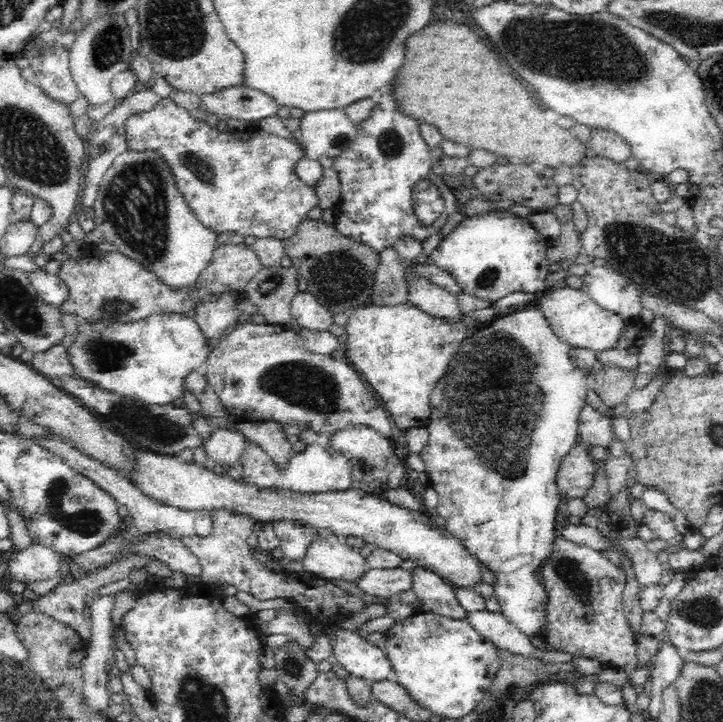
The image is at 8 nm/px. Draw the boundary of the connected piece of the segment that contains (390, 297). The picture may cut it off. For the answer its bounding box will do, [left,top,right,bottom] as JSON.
[370,246,408,306]

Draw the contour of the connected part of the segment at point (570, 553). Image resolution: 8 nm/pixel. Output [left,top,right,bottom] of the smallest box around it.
[539,537,637,675]

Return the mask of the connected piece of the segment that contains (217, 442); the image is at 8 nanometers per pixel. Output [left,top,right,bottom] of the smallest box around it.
[203,428,248,469]

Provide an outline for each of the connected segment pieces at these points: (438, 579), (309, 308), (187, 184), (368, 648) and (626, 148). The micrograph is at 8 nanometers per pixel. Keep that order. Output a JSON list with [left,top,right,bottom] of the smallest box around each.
[[411,567,469,620],[291,290,335,332],[126,98,319,241],[332,629,397,680],[585,128,631,163]]

